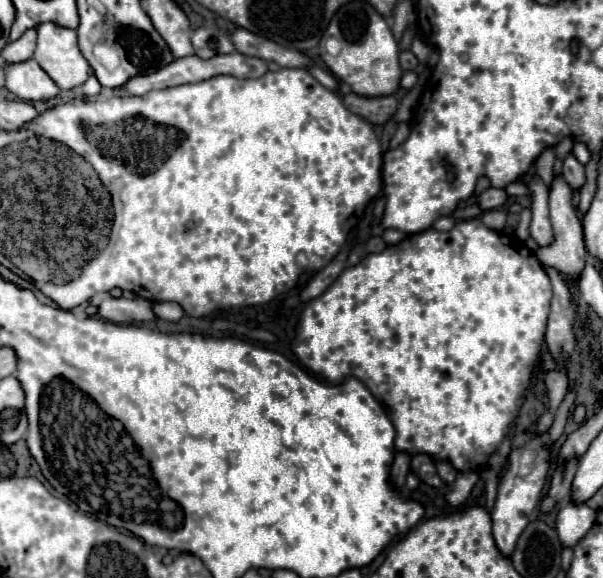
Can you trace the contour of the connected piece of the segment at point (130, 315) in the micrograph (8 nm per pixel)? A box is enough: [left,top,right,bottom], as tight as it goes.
[99,296,157,324]

